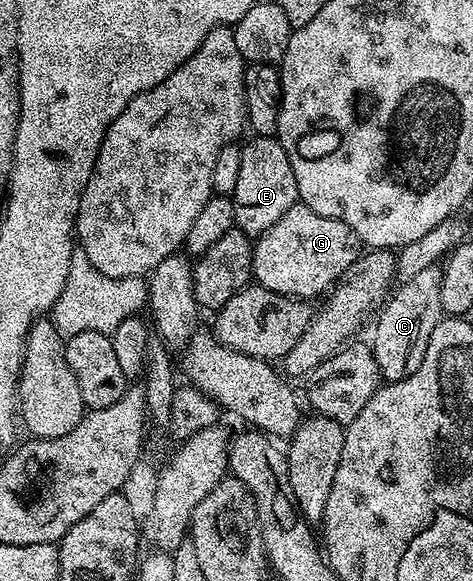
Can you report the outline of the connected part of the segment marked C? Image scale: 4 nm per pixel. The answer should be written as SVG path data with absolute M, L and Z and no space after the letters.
M435 264L426 267L418 275L407 278L403 282L404 286L397 293L395 290L379 310L375 318L376 334L370 340L370 348L372 361L380 368L381 378L385 382L401 381L418 371L422 355L426 355L430 335L442 319L440 275L441 270Z

